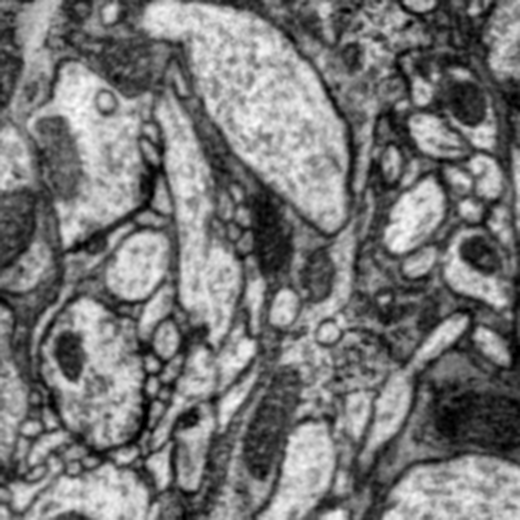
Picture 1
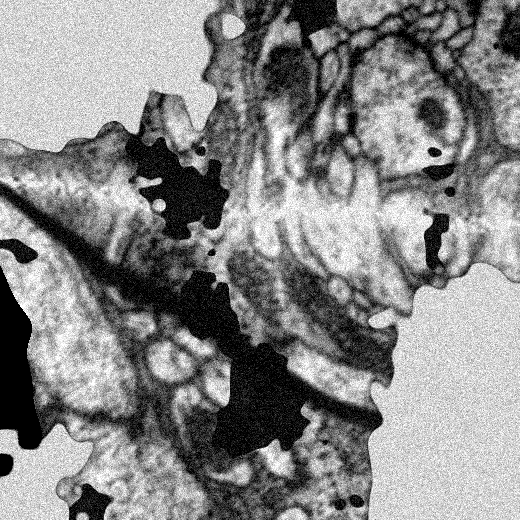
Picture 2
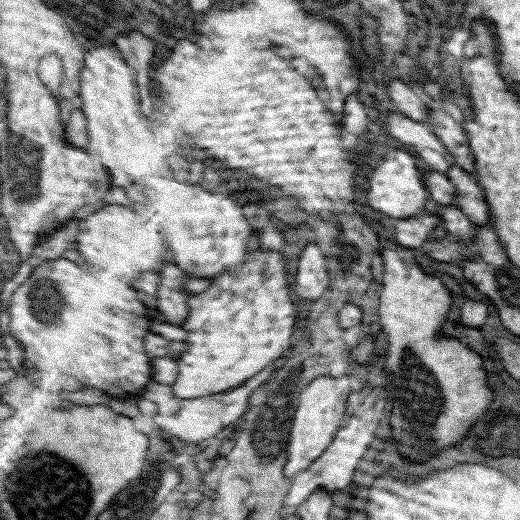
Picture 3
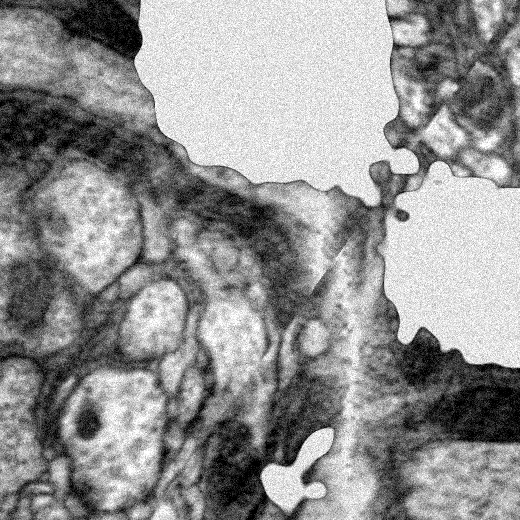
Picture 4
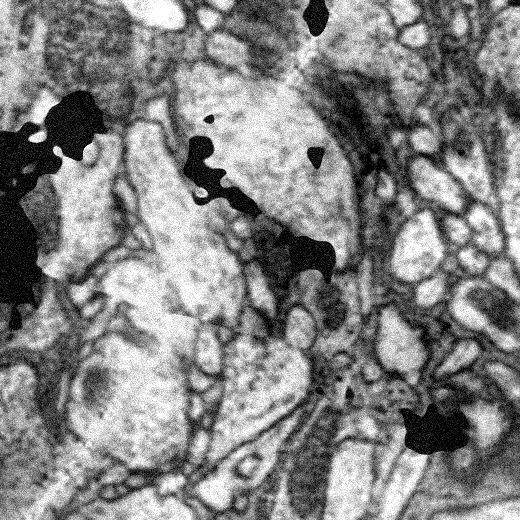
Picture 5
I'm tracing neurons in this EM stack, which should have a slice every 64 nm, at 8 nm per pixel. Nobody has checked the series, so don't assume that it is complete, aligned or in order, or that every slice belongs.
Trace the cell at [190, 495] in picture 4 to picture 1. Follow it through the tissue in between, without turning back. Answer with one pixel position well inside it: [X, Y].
[160, 463]

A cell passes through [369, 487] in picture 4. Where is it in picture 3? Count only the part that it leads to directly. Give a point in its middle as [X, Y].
[315, 512]

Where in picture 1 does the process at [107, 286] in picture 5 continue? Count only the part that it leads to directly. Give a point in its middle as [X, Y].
[135, 273]

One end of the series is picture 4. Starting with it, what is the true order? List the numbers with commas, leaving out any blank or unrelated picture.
4, 2, 1, 5, 3

